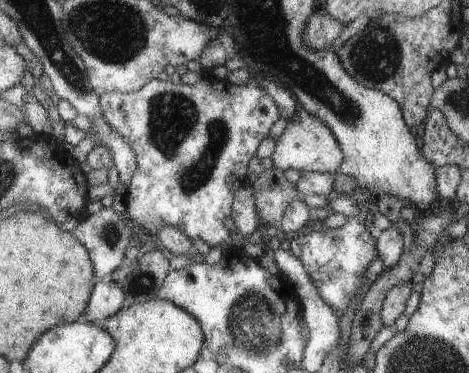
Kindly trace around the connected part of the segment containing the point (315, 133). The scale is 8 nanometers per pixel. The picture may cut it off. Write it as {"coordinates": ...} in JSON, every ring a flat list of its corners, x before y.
{"coordinates":[[297,108,286,121,283,132,277,137,270,156,273,169,298,170,301,173,318,172,333,174,341,164,342,154,332,132,319,118,311,116,303,108]]}

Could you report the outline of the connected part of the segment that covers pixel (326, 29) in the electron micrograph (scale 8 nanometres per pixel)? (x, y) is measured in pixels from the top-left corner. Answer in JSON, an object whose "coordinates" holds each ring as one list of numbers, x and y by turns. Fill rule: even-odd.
{"coordinates":[[321,9,315,10,309,16,309,20,303,28,301,40,311,50,326,49,330,42,341,34,343,28,345,28,345,25,341,24,339,20,331,18,327,13,323,13]]}

